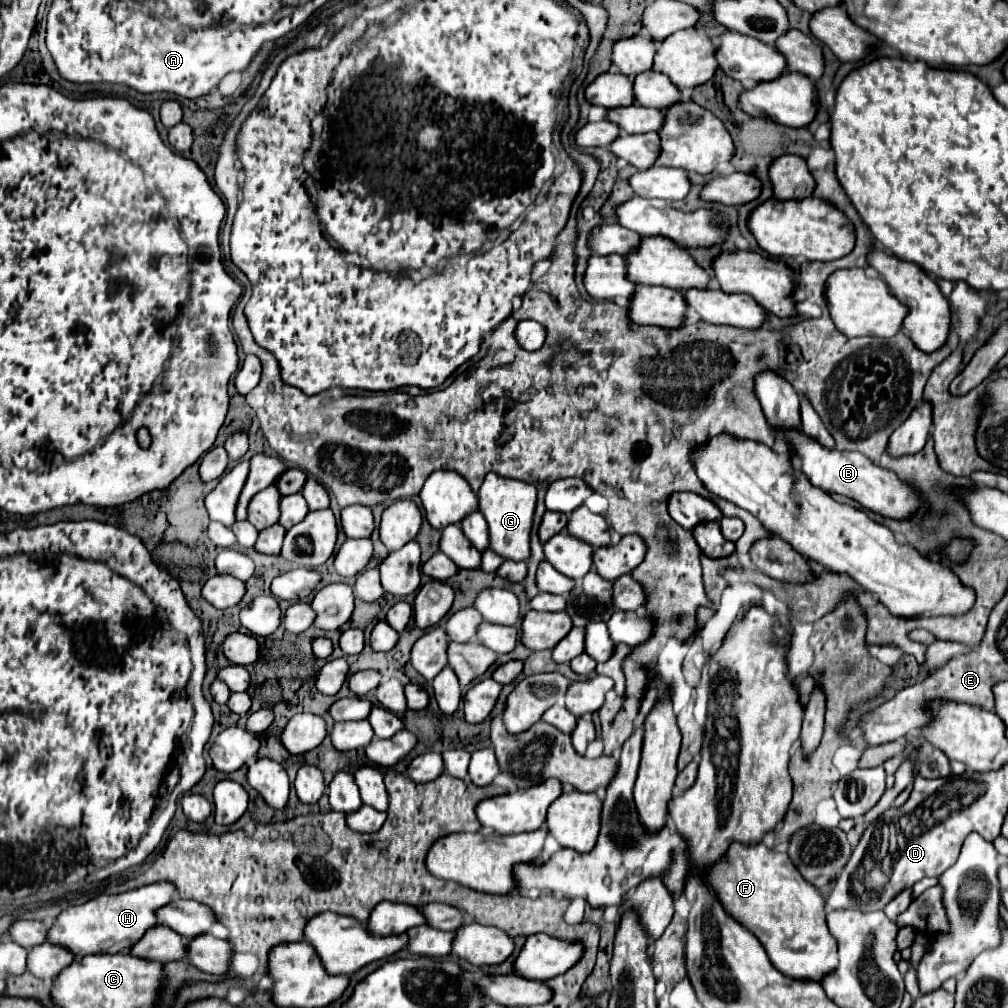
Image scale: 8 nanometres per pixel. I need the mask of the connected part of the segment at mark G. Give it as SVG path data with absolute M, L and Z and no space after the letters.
M491 472L485 476L485 482L477 496L479 496L479 510L483 512L489 524L491 550L507 560L515 560L515 562L529 560L531 556L529 540L531 540L531 526L533 526L533 514L535 514L535 502L537 502L535 486L521 480L503 478Z

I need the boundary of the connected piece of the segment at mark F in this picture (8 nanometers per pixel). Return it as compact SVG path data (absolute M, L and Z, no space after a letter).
M731 844L727 856L719 862L719 866L715 864L709 872L711 874L705 874L707 882L711 882L711 886L715 888L725 910L759 938L759 942L767 950L769 960L779 972L795 980L821 982L827 974L831 974L837 968L837 942L829 934L829 928L825 922L825 900L819 894L819 890L811 886L799 874L799 870L795 870L787 854L769 850L763 844L753 844L753 846Z

